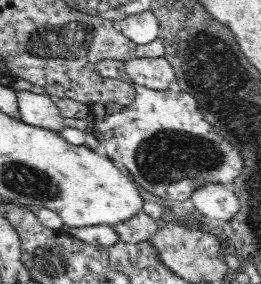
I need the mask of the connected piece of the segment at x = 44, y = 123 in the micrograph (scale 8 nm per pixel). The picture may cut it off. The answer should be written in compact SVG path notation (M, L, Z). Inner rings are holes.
M27 90L16 92L17 107L19 107L19 120L31 126L51 129L61 132L66 126L59 107L49 94L33 94Z

